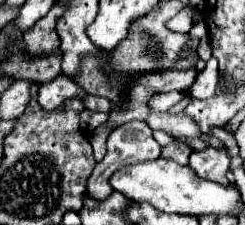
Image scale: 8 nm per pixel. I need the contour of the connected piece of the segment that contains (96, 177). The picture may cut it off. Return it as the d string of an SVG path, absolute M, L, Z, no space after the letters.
M131 120L119 128L115 128L109 138L107 138L107 154L101 162L97 162L93 174L89 176L89 182L87 182L87 192L89 196L93 196L95 200L103 200L111 194L111 184L109 184L109 178L113 172L117 172L119 168L125 168L125 166L131 166L131 164L139 164L139 162L149 162L149 160L157 160L161 158L161 146L155 142L153 138L153 130L149 128L149 124L145 124L143 120Z

